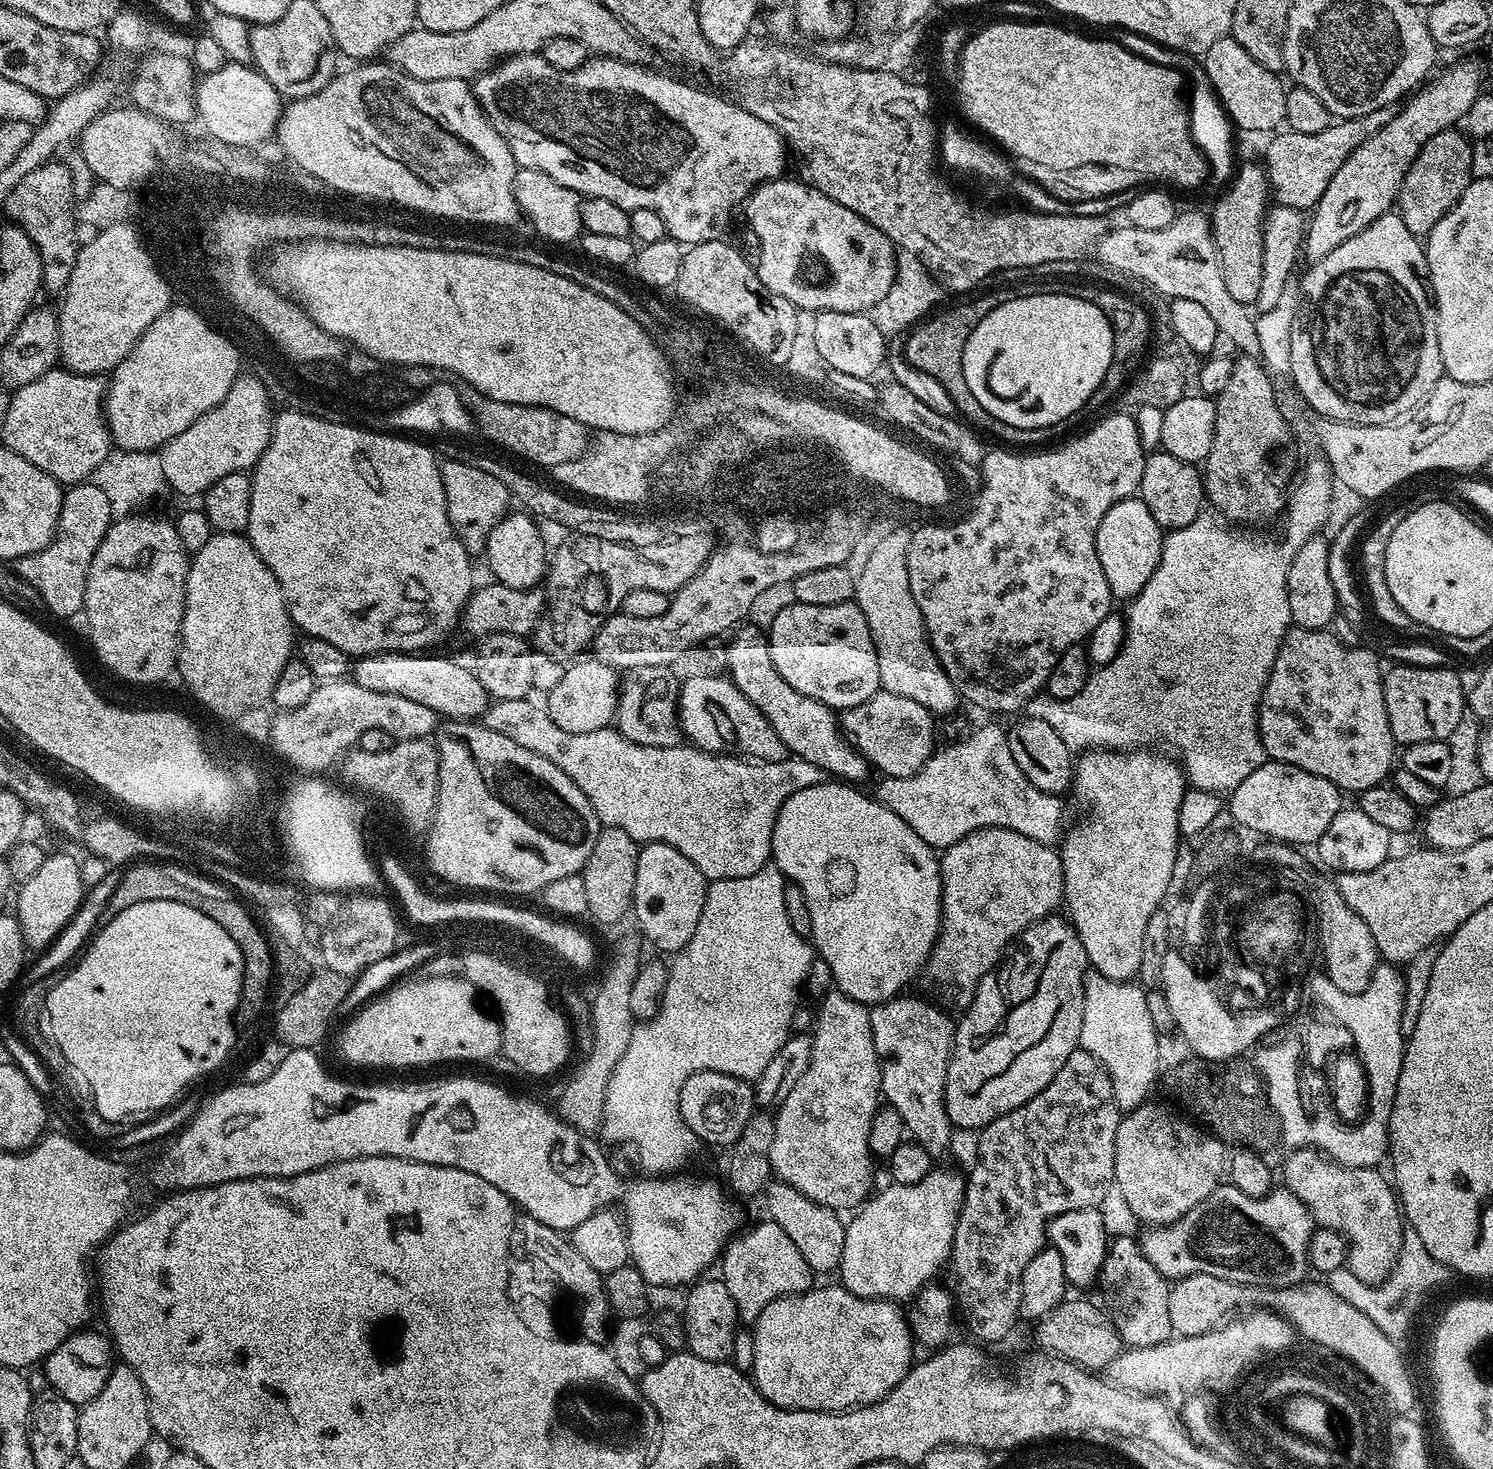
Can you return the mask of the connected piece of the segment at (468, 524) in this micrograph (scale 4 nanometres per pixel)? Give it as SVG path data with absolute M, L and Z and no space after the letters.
M444 460L440 466L442 486L448 499L448 517L454 534L469 554L483 553L488 546L490 530L498 526L502 517L510 511L510 493L494 474L482 470L479 463L467 464L464 460Z

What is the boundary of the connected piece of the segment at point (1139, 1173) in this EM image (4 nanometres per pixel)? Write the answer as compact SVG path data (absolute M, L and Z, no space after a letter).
M1151 1102L1131 1109L1121 1119L1116 1131L1114 1184L1118 1192L1120 1188L1125 1206L1145 1220L1145 1225L1174 1223L1221 1183L1226 1172L1226 1145L1211 1131L1198 1128Z

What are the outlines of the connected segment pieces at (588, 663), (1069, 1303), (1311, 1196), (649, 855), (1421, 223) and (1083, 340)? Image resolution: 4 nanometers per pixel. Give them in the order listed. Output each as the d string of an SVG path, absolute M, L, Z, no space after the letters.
M576 658L565 667L562 682L546 694L550 718L570 734L586 734L590 730L609 727L616 719L616 699L620 697L621 677L617 669L595 658Z
M1065 1299L1050 1314L1035 1323L1036 1340L1043 1351L1061 1356L1088 1370L1102 1370L1112 1364L1124 1343L1107 1311L1088 1300Z
M1315 1146L1292 1148L1289 1153L1284 1160L1283 1187L1289 1188L1308 1207L1313 1221L1319 1227L1329 1228L1344 1235L1349 1243L1346 1267L1353 1272L1355 1278L1367 1286L1380 1285L1391 1274L1396 1264L1406 1227L1400 1201L1389 1177L1385 1173L1384 1177L1376 1168L1347 1168L1339 1160L1333 1160Z
M646 844L638 854L638 874L634 877L632 907L640 932L660 952L681 952L698 930L702 906L706 906L708 885L702 870L669 844Z
M1447 128L1442 130L1442 134L1430 138L1418 158L1414 158L1398 197L1398 214L1402 222L1406 222L1406 230L1410 230L1410 234L1418 238L1427 237L1436 223L1455 206L1458 198L1462 198L1466 186L1473 181L1472 147L1473 141L1463 131Z
M1061 290L1054 293L1034 294L1033 297L1015 298L1012 302L1005 302L1002 306L992 310L990 314L986 314L986 318L982 318L982 322L978 323L978 326L974 326L974 330L966 342L964 357L962 358L962 370L970 394L974 394L974 398L978 398L978 402L982 402L984 409L994 418L1002 422L1011 422L1011 424L1049 424L1056 422L1060 426L1060 416L1065 416L1068 421L1071 421L1075 417L1075 412L1087 400L1091 401L1095 397L1098 386L1106 378L1112 365L1113 350L1114 334L1106 314L1102 314L1102 310L1098 310L1098 306L1094 306L1094 302L1071 297L1070 294Z

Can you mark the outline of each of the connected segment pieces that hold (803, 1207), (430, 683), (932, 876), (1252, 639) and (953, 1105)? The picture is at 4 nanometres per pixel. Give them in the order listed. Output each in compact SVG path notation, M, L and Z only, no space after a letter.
M783 1182L769 1183L762 1193L762 1201L767 1219L773 1220L778 1226L782 1226L782 1231L787 1234L794 1246L806 1258L808 1265L812 1267L813 1273L820 1272L835 1273L842 1262L842 1246L844 1245L845 1221L839 1220L837 1213L831 1208L822 1206L806 1194L794 1190L794 1186Z
M385 652L359 657L351 665L350 678L366 690L378 690L382 694L398 694L410 698L421 706L430 706L441 718L475 721L488 709L490 697L486 686L478 682L475 671L448 656L413 654L410 652Z
M825 782L790 794L774 822L772 860L804 895L815 955L824 959L829 974L836 979L835 987L854 1002L873 1006L901 995L907 989L904 987L921 975L940 937L944 891L937 849L922 842L894 810L886 810L869 793L867 796L856 788L848 782Z
M1317 458L1317 460L1310 461L1305 468L1303 465L1302 475L1295 481L1286 500L1286 515L1283 517L1283 520L1285 519L1284 537L1281 538L1280 544L1275 544L1268 536L1255 536L1252 533L1255 531L1229 526L1217 519L1215 515L1212 517L1208 516L1209 514L1201 514L1198 518L1194 518L1194 522L1190 522L1190 526L1171 529L1164 537L1162 558L1154 570L1150 582L1146 582L1146 586L1142 586L1142 590L1127 605L1124 645L1120 647L1119 654L1109 664L1097 667L1089 675L1086 686L1082 686L1082 690L1078 694L1074 694L1074 698L1054 700L1047 694L1038 695L1028 701L1027 715L1034 719L1042 719L1054 726L1054 730L1058 730L1058 738L1062 738L1062 742L1066 742L1066 746L1076 754L1083 753L1085 750L1144 750L1149 746L1169 744L1191 787L1217 794L1233 792L1244 779L1250 778L1250 774L1254 774L1254 770L1258 770L1258 766L1262 766L1266 762L1264 747L1260 741L1260 724L1256 721L1256 714L1260 710L1260 695L1264 692L1266 682L1270 678L1274 658L1278 656L1284 635L1293 627L1290 602L1288 601L1290 562L1294 558L1294 554L1298 554L1300 547L1311 536L1315 536L1321 531L1321 524L1327 522L1328 509L1332 506L1332 488L1334 489L1334 477L1328 471L1327 460Z
M1053 914L1029 926L1022 934L1024 956L1001 959L998 967L982 978L972 1005L963 1009L964 1017L955 1025L955 1044L946 1070L945 1106L953 1129L985 1128L994 1118L1030 1102L1062 1070L1066 1058L1080 1048L1084 977L1090 965L1075 928L1061 916Z

